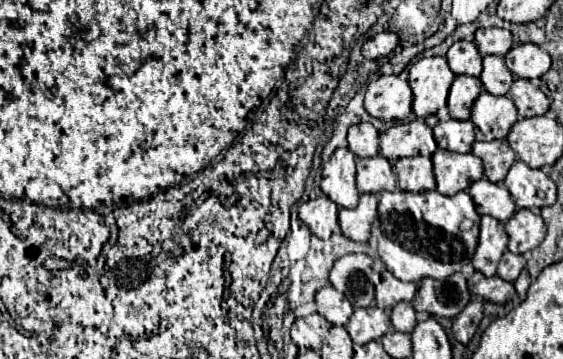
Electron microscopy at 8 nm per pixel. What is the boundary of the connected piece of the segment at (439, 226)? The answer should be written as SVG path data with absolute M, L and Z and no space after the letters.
M381 192L377 222L373 236L377 236L379 258L387 270L403 282L419 282L421 278L447 278L461 272L475 254L479 238L479 214L467 192L443 196L433 192Z

